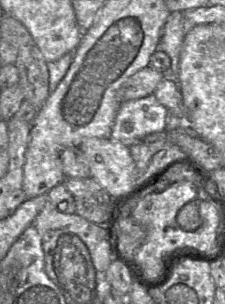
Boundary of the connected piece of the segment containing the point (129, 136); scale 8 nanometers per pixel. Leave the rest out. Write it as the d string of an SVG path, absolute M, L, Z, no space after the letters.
M152 93L146 97L125 101L115 117L110 138L130 146L145 136L166 128L168 110Z

